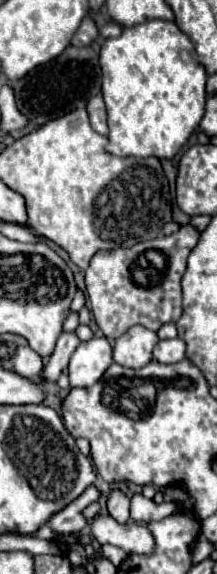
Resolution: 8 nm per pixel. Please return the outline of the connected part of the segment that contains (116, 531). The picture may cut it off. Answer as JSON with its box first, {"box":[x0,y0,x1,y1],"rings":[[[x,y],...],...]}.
{"box":[92,514,154,554],"rings":[[[98,514],[92,520],[92,536],[100,544],[112,544],[126,554],[152,554],[154,538],[146,524],[118,524],[110,514]]]}

